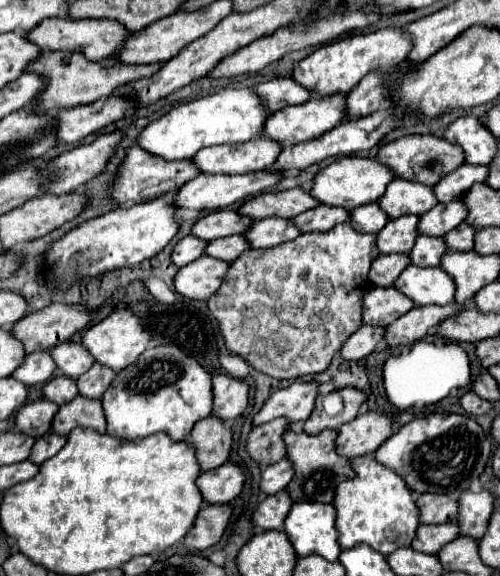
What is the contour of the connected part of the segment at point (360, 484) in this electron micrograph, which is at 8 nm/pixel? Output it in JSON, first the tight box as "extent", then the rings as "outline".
{"extent":[335,454,419,556],"outline":[[[373,454],[359,456],[353,460],[355,478],[345,480],[337,486],[335,508],[337,508],[337,528],[341,548],[351,548],[355,544],[367,544],[373,550],[389,556],[397,548],[411,546],[419,522],[419,508],[415,504],[413,492],[407,482],[395,474],[391,468],[379,464]]]}

